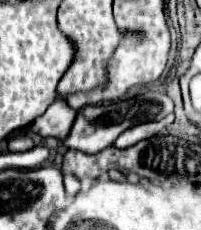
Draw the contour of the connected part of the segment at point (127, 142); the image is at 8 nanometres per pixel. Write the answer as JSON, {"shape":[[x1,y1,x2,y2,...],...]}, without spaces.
{"shape":[[167,120,137,124,137,126,133,126,133,128,125,130,125,132,119,136,119,138,115,140,115,146,117,146,117,148,129,148,129,146,133,146,133,144,137,144,137,142,145,140,145,138,151,138,153,134,161,132,161,130,167,126,165,122,167,122]]}

